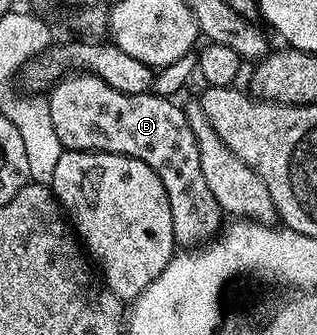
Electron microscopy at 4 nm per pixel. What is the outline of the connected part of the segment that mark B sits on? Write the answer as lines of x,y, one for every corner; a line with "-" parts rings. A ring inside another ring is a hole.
75,74
62,79
48,93
47,103
51,114
51,126
55,126
55,134
59,134
62,149
70,152
110,152
120,156
130,156
155,170
167,190
167,198
171,206
171,226
174,240
192,243
193,240
204,239
210,233
220,232
223,228
223,213
219,202
215,202
215,194
211,192
203,176
200,165
200,152
195,134
189,125
186,110
180,108
168,96
156,96
152,91
139,94
123,94
97,76

